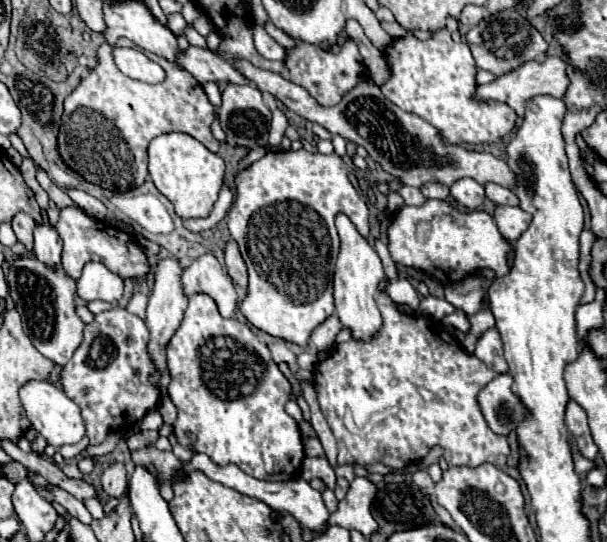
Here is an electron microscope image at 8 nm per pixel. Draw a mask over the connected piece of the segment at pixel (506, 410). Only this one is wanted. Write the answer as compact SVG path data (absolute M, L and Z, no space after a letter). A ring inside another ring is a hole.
M498 374L478 394L478 404L482 408L486 422L490 424L490 428L496 434L502 434L502 436L508 436L508 432L514 430L526 414L524 406L512 394L510 388L512 388L512 376L510 374Z

